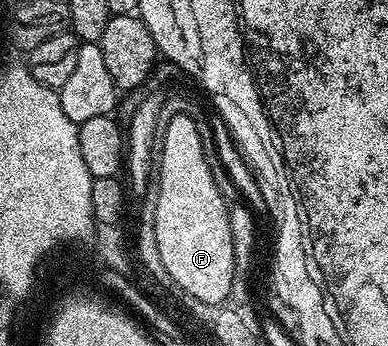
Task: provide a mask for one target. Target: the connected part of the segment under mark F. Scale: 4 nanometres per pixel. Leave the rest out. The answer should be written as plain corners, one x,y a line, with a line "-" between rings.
179,113
169,119
159,137
162,149
159,191
157,192
157,210
151,222
151,229
158,240
160,258
171,279
187,295
193,295
202,303
220,305
228,301
232,290
235,269
235,254
232,250
231,228
228,222
230,206
219,193
211,168
208,167
207,155
199,141
196,123
187,113

